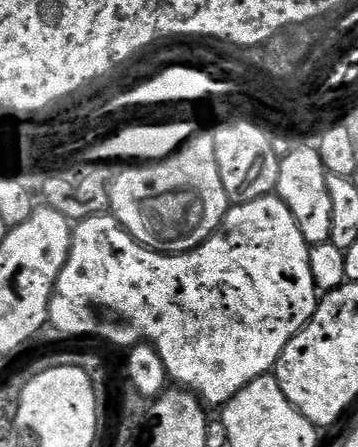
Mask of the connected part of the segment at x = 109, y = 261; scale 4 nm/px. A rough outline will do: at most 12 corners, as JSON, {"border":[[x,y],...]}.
{"border":[[278,196],[159,254],[74,223],[49,322],[150,344],[208,407],[321,294]]}

